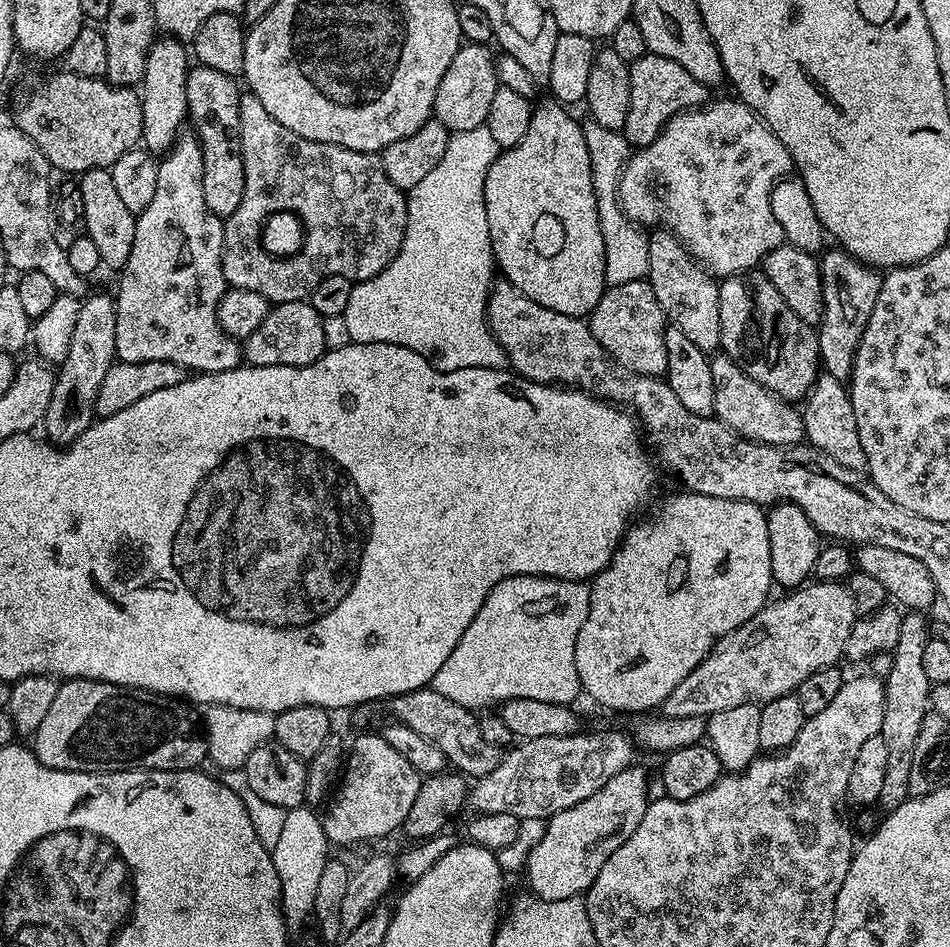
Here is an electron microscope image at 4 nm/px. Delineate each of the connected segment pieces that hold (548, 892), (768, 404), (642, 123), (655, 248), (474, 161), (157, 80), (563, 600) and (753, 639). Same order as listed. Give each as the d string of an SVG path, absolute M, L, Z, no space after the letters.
M633 764L612 776L602 788L582 802L552 815L544 825L542 842L530 850L523 875L528 875L527 891L537 900L561 900L583 897L588 887L598 878L598 870L638 830L642 815L648 808L649 775Z
M716 354L711 357L712 365L710 374L714 377L714 416L730 430L734 430L739 436L745 436L747 440L753 440L766 446L778 446L779 448L789 448L795 444L805 443L804 417L801 409L795 403L783 400L781 396L776 396L766 386L754 382L750 374L746 374L729 356Z
M645 51L642 58L638 58L628 66L630 74L630 110L626 110L626 122L624 123L622 133L628 139L633 149L645 148L658 138L658 134L668 124L671 116L676 116L689 108L698 108L709 103L710 92L709 85L698 82L698 78L693 78L691 74L686 74L678 62L670 62L670 58L662 58L658 54Z
M652 230L647 233L649 244L648 285L662 306L665 321L682 334L698 350L709 354L720 348L722 338L722 314L720 313L720 285L698 260L693 260L684 244L674 233L667 230Z
M486 126L474 130L462 130L449 135L446 142L446 154L442 154L442 162L438 162L438 166L434 166L434 170L430 170L430 174L426 174L426 178L422 178L422 182L418 182L418 186L414 186L407 193L408 225L404 231L404 241L396 257L374 279L353 283L350 290L350 303L347 304L344 315L324 317L326 349L341 348L350 343L373 344L374 342L386 342L387 344L406 346L410 350L414 350L414 354L422 354L422 358L426 358L426 362L430 362L435 368L443 372L453 372L463 368L503 369L505 367L506 361L502 346L492 337L492 332L488 329L488 294L494 279L494 273L492 273L492 268L494 272L494 257L492 255L488 215L486 214L486 202L484 201L486 174L501 151L498 142L494 142L494 137Z
M157 38L152 41L148 52L144 78L138 88L142 106L142 144L153 154L167 154L172 151L174 142L182 135L183 124L186 124L188 103L186 102L186 78L190 67L190 52L181 41L175 38Z
M511 576L490 590L482 610L474 614L474 622L466 626L466 634L458 638L458 646L442 662L442 670L434 674L431 687L442 698L458 702L463 708L484 710L487 704L495 705L506 700L538 698L538 702L571 705L582 689L578 670L574 666L574 646L578 630L590 614L590 587L578 580L558 580L546 576Z
M808 582L803 586L789 591L784 594L781 600L773 599L771 602L764 605L764 607L758 610L758 614L754 614L744 624L740 624L730 634L726 634L721 640L716 641L716 647L708 653L706 659L699 663L670 692L670 694L664 699L661 704L661 713L668 717L709 717L714 714L718 714L719 711L728 710L734 706L742 706L743 703L750 703L756 705L762 705L766 702L770 702L774 698L782 698L783 696L790 696L795 693L796 687L802 682L806 682L806 678L810 678L810 674L814 674L818 670L823 668L833 667L837 663L836 659L841 659L844 656L844 647L846 646L846 638L850 638L850 630L854 626L854 622L858 619L858 613L856 610L856 600L852 596L852 593L848 591L847 587L840 582Z

